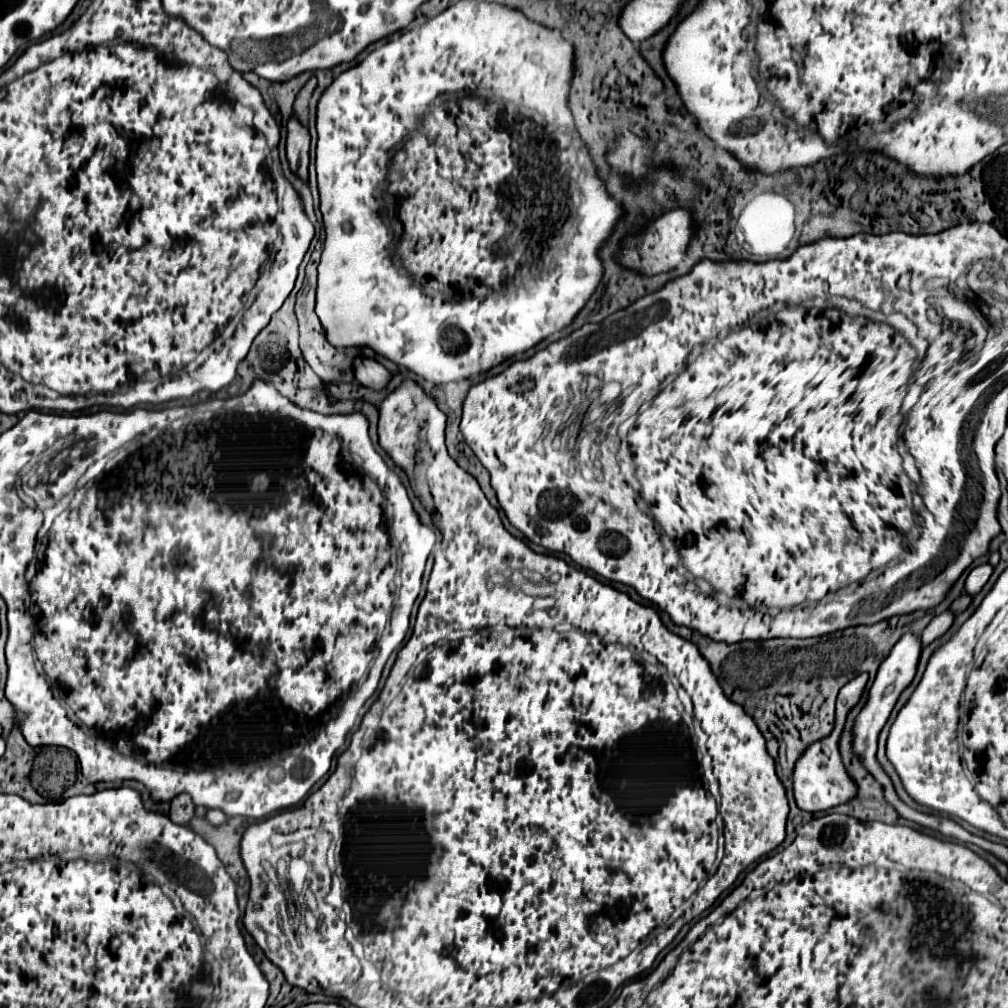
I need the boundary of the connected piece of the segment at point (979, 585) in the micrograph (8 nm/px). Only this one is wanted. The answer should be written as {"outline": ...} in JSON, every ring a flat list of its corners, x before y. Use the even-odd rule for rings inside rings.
{"outline":[[985,563,985,565,979,565,979,567,971,569,971,573,969,573,965,581,965,591,970,595,976,595,979,593,981,589,985,587,985,583,989,581,991,573,993,573,993,567,991,567,989,563]]}

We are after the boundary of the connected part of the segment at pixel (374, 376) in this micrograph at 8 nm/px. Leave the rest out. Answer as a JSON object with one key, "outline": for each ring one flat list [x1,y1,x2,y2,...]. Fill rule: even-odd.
{"outline":[[355,359,353,361,353,367,355,367,355,377,357,381,367,387,367,389,373,389,373,391,381,391,389,385,391,381,391,373,379,365,377,361,371,361,371,359]]}

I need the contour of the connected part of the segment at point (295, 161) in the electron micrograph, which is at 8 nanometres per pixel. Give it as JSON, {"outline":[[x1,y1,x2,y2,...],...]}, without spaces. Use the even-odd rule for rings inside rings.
{"outline":[[291,117,287,125,287,161,291,171,307,181,307,165,309,165,309,131,295,119]]}

